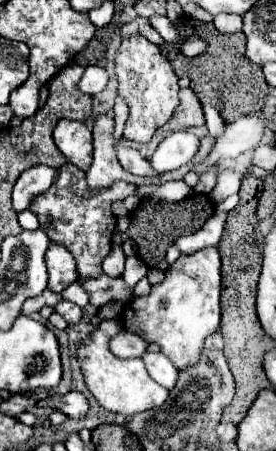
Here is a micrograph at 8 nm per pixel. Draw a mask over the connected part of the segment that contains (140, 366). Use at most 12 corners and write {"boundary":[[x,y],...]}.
{"boundary":[[119,320],[79,344],[85,384],[109,412],[159,408],[169,390],[141,358],[109,352]]}

